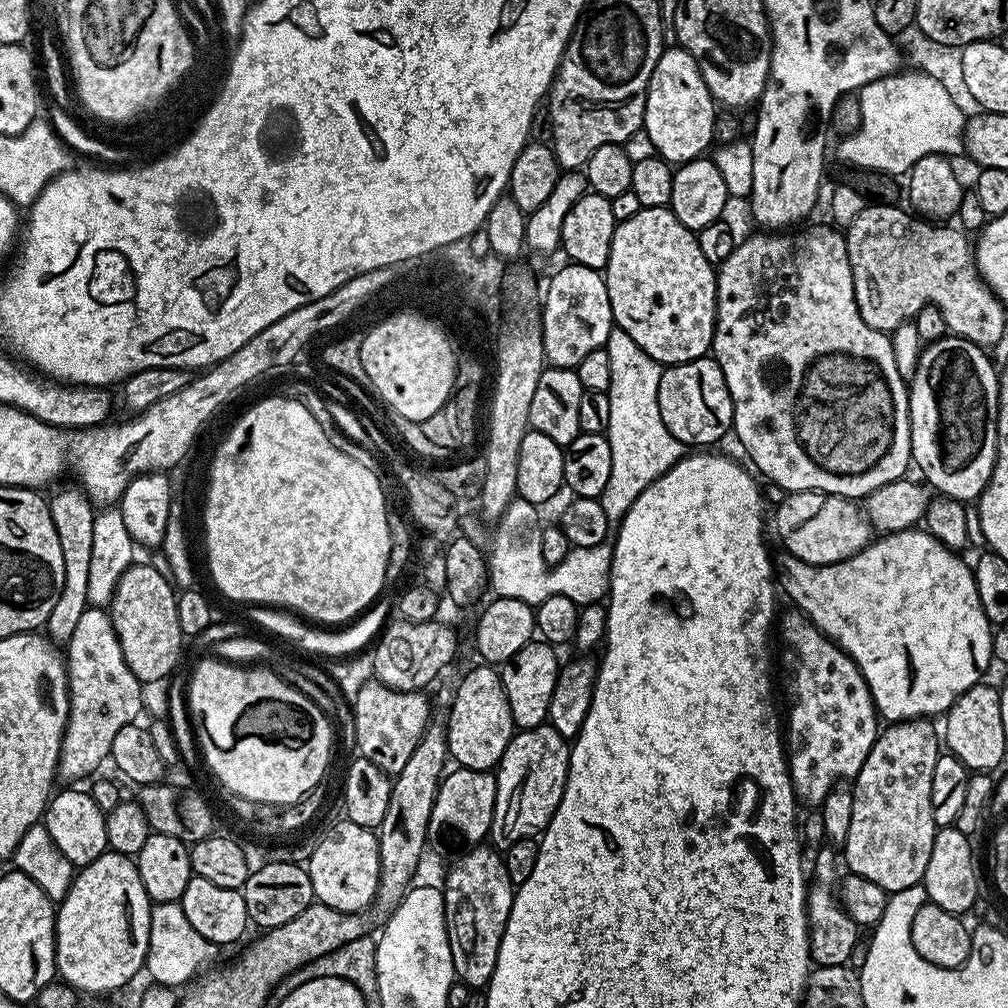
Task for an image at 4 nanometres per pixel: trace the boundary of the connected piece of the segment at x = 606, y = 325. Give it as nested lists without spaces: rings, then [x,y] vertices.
[[[565,263],[565,268],[560,268],[552,276],[548,289],[542,292],[542,311],[540,313],[540,325],[542,326],[542,346],[544,347],[544,359],[554,368],[576,368],[590,350],[598,350],[605,347],[612,333],[614,321],[612,319],[612,307],[610,306],[610,294],[603,275],[595,268],[587,268],[581,264]]]

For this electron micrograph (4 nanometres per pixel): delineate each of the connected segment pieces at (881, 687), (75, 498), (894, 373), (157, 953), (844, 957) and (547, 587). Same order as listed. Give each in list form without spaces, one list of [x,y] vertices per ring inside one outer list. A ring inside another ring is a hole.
[[[914,527],[908,528],[904,532],[889,532],[873,539],[872,543],[866,545],[858,554],[833,564],[807,564],[798,558],[794,558],[794,554],[783,550],[777,552],[778,554],[775,553],[774,556],[774,579],[779,591],[783,595],[785,592],[796,603],[793,605],[808,617],[810,623],[825,636],[836,641],[840,649],[856,663],[858,670],[862,670],[862,678],[866,678],[868,689],[876,703],[877,713],[885,721],[936,718],[936,715],[939,717],[941,714],[947,713],[953,702],[963,692],[970,690],[975,684],[981,683],[989,665],[993,663],[992,635],[994,626],[986,618],[986,610],[982,610],[982,602],[978,602],[978,586],[976,585],[976,573],[973,565],[969,561],[967,564],[959,551],[952,551],[947,548],[943,542],[932,536],[927,530]]]
[[[79,486],[64,488],[61,492],[54,493],[48,500],[48,509],[54,518],[54,530],[58,530],[58,543],[62,545],[62,566],[66,566],[66,578],[62,582],[62,594],[58,594],[54,610],[50,610],[46,632],[57,645],[64,646],[78,627],[82,614],[90,606],[87,587],[93,551],[94,522],[98,512],[84,489]]]
[[[829,227],[812,228],[809,232],[760,230],[757,231],[757,236],[748,236],[745,240],[743,237],[737,243],[730,258],[726,258],[718,266],[716,274],[716,329],[712,335],[710,352],[718,362],[730,390],[734,406],[732,432],[740,439],[745,454],[752,459],[751,467],[759,475],[764,475],[768,484],[777,484],[785,493],[825,492],[859,501],[878,490],[878,486],[886,486],[886,482],[905,479],[907,472],[904,471],[912,464],[908,384],[904,376],[898,374],[898,365],[894,363],[891,335],[874,330],[866,326],[866,322],[862,322],[862,314],[858,314],[858,302],[854,298],[848,241],[843,231]]]
[[[153,903],[150,914],[150,946],[146,967],[155,983],[174,989],[179,989],[180,984],[187,985],[197,973],[211,965],[208,963],[215,958],[216,952],[218,952],[217,945],[202,938],[202,934],[198,934],[198,930],[194,930],[194,926],[190,926],[190,921],[186,918],[180,903]]]
[[[825,846],[816,856],[816,885],[811,885],[808,894],[808,941],[810,942],[810,954],[812,955],[813,965],[825,968],[826,966],[847,965],[848,959],[853,953],[854,946],[861,939],[861,929],[846,914],[843,904],[838,895],[838,875],[836,876],[836,860],[838,864],[838,852],[835,847]]]
[[[515,499],[506,506],[506,510],[501,514],[496,527],[496,537],[492,540],[492,553],[489,551],[486,556],[488,565],[487,583],[492,584],[493,593],[502,598],[518,598],[518,602],[526,602],[533,606],[546,602],[546,598],[551,596],[565,596],[570,598],[570,602],[578,605],[601,603],[608,595],[608,579],[612,569],[612,550],[607,543],[595,544],[592,548],[573,547],[566,558],[555,561],[550,567],[550,561],[542,558],[539,535],[534,531],[528,532],[532,528],[532,523],[536,520],[537,505],[526,502],[522,499]]]

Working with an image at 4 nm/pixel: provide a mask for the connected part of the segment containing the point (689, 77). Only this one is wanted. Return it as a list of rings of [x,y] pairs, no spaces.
[[[665,47],[658,66],[654,66],[654,74],[650,74],[642,129],[650,134],[655,155],[673,166],[701,159],[707,153],[704,151],[713,147],[717,115],[718,105],[698,70],[696,59],[682,47]]]

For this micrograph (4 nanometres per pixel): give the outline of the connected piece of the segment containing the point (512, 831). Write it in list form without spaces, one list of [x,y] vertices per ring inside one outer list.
[[[548,722],[513,735],[494,769],[496,801],[490,840],[497,849],[506,850],[514,846],[514,842],[530,840],[543,833],[554,810],[558,810],[558,802],[562,802],[569,751],[569,741]]]

